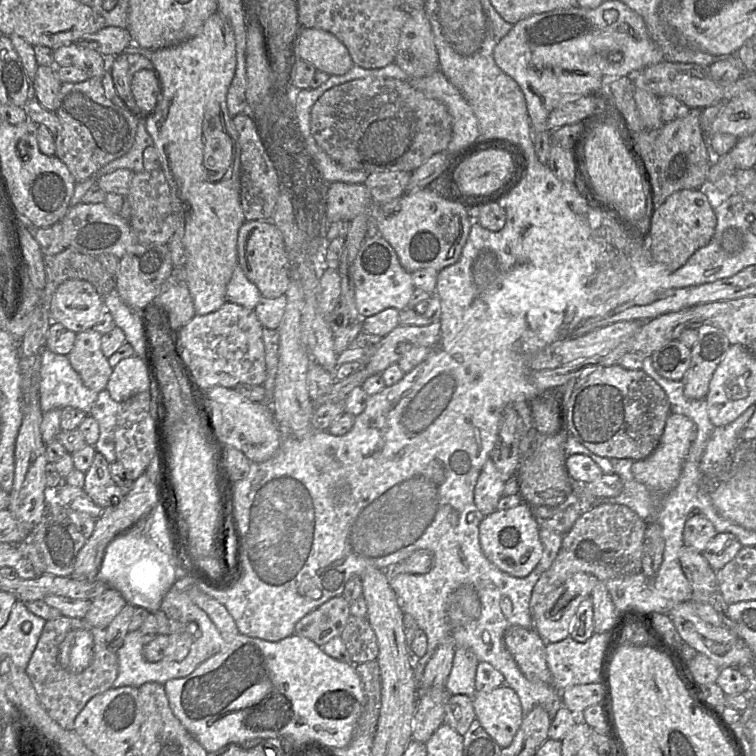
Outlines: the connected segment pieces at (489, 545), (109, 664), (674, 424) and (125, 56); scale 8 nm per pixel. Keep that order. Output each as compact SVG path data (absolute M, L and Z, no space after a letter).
M522 502L513 508L495 510L483 517L479 524L480 545L487 559L501 571L524 578L535 569L542 556L543 547L539 531L531 506Z
M60 615L46 621L26 667L39 702L65 730L74 730L75 718L87 702L112 688L117 678L118 658L107 647L105 636L105 629L90 626L84 619Z
M670 413L664 432L655 450L645 459L634 461L631 470L634 479L643 484L652 494L663 496L674 488L680 477L682 466L695 437L695 424L688 417Z
M121 53L109 61L109 71L118 96L126 104L132 115L137 119L146 119L148 114L140 112L136 105L132 91L131 81L133 75L140 70L155 71L153 64L146 57L136 53Z

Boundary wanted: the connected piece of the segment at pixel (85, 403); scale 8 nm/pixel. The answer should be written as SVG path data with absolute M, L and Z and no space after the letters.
M45 349L40 369L40 407L42 412L71 406L89 414L98 392L87 388L66 355Z

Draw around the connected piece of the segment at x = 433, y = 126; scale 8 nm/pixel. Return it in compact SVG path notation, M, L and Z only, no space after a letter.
M393 78L354 79L327 90L310 112L310 130L317 145L347 170L369 174L412 172L434 154L446 151L452 137L452 117L440 101L425 96L408 82Z

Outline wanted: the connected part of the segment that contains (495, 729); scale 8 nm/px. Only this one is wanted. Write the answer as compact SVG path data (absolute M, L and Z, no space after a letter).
M502 685L472 696L476 719L501 748L508 747L523 721L524 713L516 692Z

